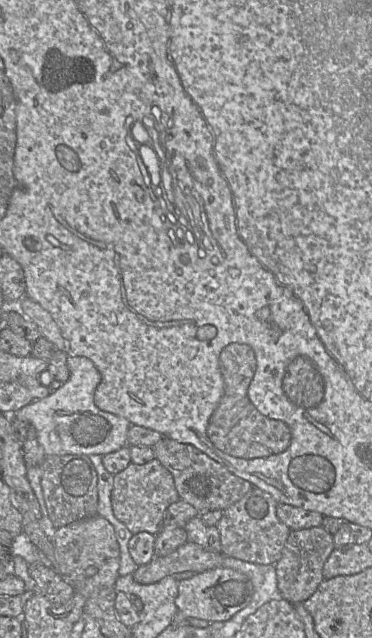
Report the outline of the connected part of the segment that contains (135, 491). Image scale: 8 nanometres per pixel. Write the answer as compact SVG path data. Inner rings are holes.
M156 458L145 464L131 462L126 469L114 475L111 493L113 514L132 534L158 534L163 527L166 509L179 499L172 474Z

